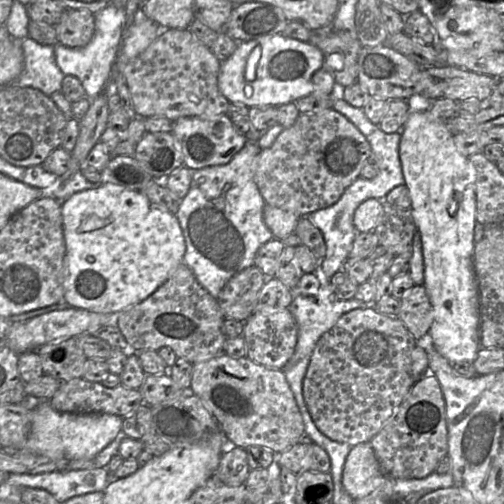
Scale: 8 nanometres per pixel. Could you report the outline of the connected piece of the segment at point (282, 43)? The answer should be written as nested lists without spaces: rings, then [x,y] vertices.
[[[282,34],[242,41],[231,56],[220,62],[220,92],[229,102],[242,102],[249,108],[279,106],[309,94],[330,94],[335,83],[320,49]]]

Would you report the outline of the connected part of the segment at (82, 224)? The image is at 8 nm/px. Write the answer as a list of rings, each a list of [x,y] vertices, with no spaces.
[[[102,183],[97,188],[76,192],[61,203],[66,242],[66,281],[63,301],[71,307],[104,314],[120,312],[150,296],[183,262],[186,249],[185,239],[176,215],[166,209],[154,206],[141,191],[129,190],[113,183]]]

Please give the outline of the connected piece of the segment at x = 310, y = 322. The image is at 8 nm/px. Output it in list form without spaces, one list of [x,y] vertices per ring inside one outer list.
[[[321,263],[313,273],[317,275],[321,282],[318,293],[315,296],[294,295],[293,301],[288,307],[296,321],[298,336],[294,354],[284,369],[289,369],[305,357],[311,357],[319,339],[336,324],[343,314],[355,309],[375,307],[373,302],[365,303],[356,299],[337,299],[333,293],[333,287],[330,285],[329,279],[327,279],[321,271]]]

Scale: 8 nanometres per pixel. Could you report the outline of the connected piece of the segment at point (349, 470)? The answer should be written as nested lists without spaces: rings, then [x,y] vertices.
[[[370,442],[352,447],[343,468],[342,484],[354,499],[361,499],[372,493],[386,476],[381,472]]]

